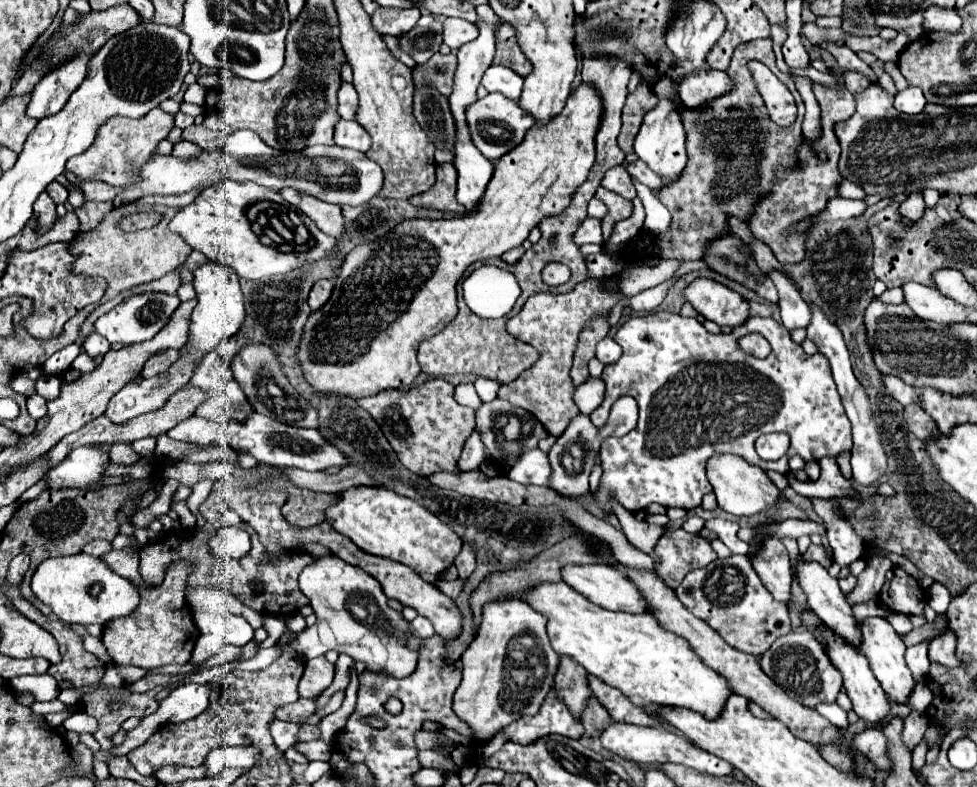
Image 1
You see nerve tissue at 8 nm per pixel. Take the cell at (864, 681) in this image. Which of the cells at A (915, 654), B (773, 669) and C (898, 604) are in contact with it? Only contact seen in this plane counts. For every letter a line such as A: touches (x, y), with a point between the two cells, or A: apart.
A: apart
B: touches (837, 669)
C: apart

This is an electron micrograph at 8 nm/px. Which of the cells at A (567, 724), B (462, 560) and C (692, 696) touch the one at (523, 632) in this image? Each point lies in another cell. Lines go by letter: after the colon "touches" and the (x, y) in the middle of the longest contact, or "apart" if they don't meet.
A: touches (527, 716)
B: apart
C: touches (546, 623)

